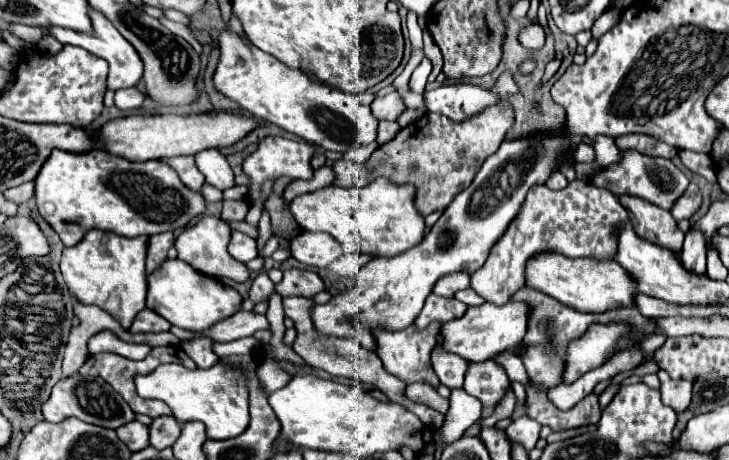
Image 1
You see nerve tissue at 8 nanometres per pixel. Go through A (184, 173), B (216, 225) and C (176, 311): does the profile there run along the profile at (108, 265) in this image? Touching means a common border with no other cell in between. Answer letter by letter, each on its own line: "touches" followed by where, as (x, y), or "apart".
A: apart
B: apart
C: touches (146, 291)

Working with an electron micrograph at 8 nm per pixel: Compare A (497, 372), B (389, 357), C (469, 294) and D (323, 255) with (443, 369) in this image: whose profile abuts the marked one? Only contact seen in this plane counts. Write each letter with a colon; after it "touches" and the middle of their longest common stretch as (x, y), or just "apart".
A: touches (464, 374)
B: touches (432, 366)
C: apart
D: apart

